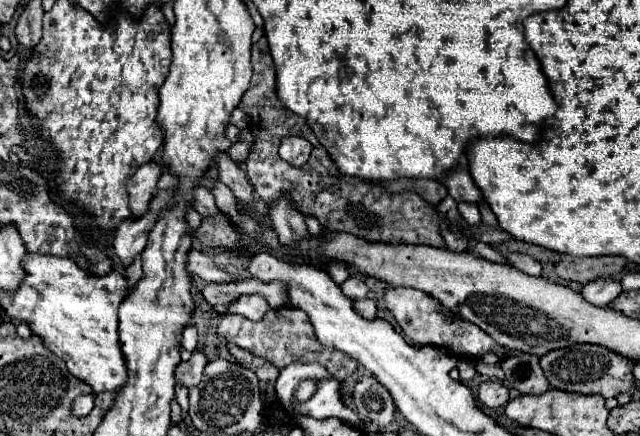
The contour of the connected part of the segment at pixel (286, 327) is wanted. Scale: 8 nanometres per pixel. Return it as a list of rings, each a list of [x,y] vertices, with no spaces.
[[[282,307],[278,311],[268,313],[264,319],[260,321],[250,321],[242,315],[230,315],[230,313],[222,313],[216,315],[216,333],[222,341],[226,343],[234,343],[240,349],[250,351],[256,357],[262,357],[266,361],[270,361],[276,369],[284,369],[286,365],[300,361],[300,363],[320,363],[328,369],[328,373],[338,379],[338,381],[346,381],[354,369],[358,367],[358,363],[350,357],[346,357],[344,353],[338,353],[336,349],[324,349],[322,345],[318,345],[314,331],[310,329],[310,323],[306,321],[306,315],[300,313],[300,309],[290,309],[290,307]]]

